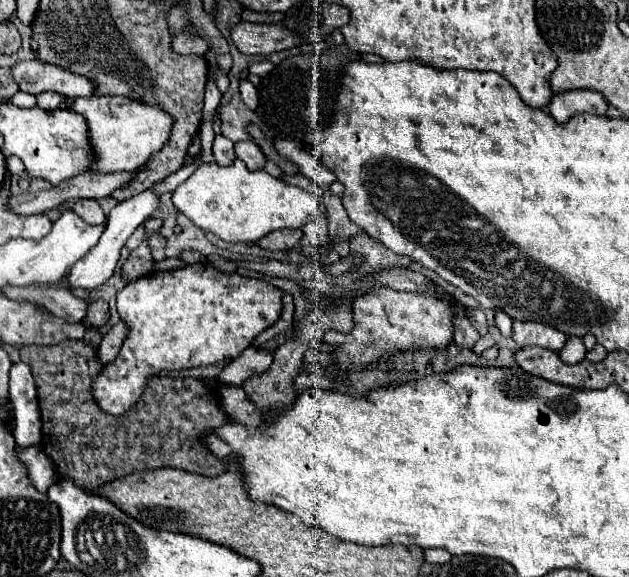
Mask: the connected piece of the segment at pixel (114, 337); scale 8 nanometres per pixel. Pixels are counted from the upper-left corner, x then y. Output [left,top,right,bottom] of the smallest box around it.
[96,322,126,364]

